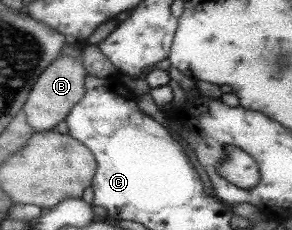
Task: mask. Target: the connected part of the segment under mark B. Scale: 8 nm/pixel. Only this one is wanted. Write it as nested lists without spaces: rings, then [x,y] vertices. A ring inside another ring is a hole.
[[[59,55],[39,75],[30,89],[28,99],[23,104],[22,112],[26,115],[26,122],[33,132],[51,130],[69,113],[81,97],[84,96],[84,79],[86,72],[83,69],[81,58]]]

